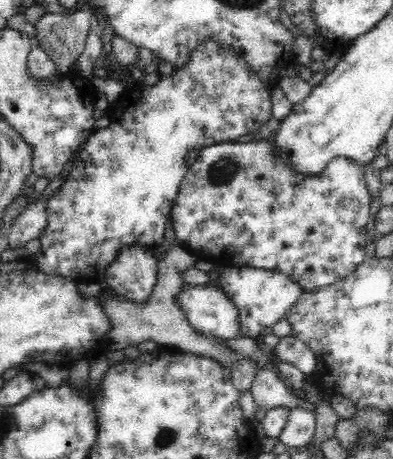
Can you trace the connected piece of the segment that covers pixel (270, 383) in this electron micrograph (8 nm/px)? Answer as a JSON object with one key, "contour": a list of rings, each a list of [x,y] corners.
{"contour":[[[276,349],[271,350],[267,354],[267,361],[259,369],[250,388],[256,406],[265,406],[267,410],[273,406],[286,406],[289,409],[302,406],[313,411],[313,404],[307,401],[305,397],[295,396],[287,388],[285,382],[281,380],[278,369],[279,363],[282,363],[282,360],[278,358]]]}

